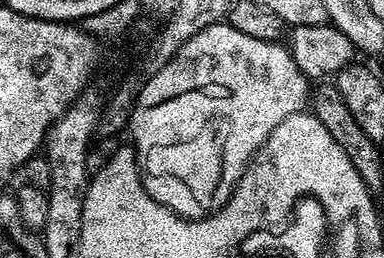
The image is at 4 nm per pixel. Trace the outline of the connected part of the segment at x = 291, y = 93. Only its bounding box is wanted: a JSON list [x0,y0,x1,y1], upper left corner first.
[129,22,308,220]

